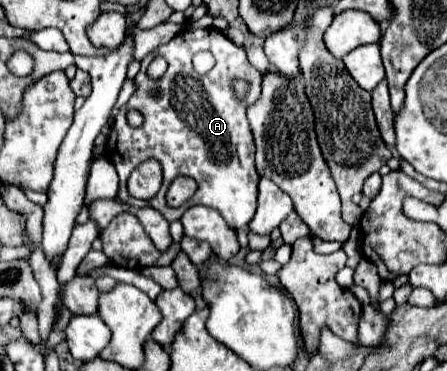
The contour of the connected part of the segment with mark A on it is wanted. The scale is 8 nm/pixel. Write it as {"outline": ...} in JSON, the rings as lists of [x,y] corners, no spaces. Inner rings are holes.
{"outline":[[[215,28],[187,30],[165,46],[153,50],[143,62],[135,76],[135,92],[125,106],[121,106],[113,136],[109,134],[105,142],[105,158],[111,160],[119,174],[119,200],[133,206],[151,204],[163,214],[167,222],[179,220],[181,214],[195,204],[205,204],[221,212],[225,222],[237,230],[247,228],[257,208],[257,184],[259,174],[255,170],[255,146],[253,134],[245,110],[261,94],[261,72],[257,72],[241,46],[235,46],[227,36]],[[197,52],[211,52],[215,56],[215,66],[207,74],[197,74],[193,70],[193,56]],[[155,56],[165,56],[169,62],[167,72],[159,80],[147,76],[147,66]],[[233,80],[245,80],[249,92],[245,98],[237,98],[233,90]],[[137,110],[143,114],[145,122],[139,128],[129,126],[127,112]],[[145,160],[157,160],[163,168],[163,186],[151,202],[137,200],[127,192],[127,178]],[[177,176],[191,176],[197,182],[197,192],[179,208],[171,208],[165,200],[167,188]]]}

